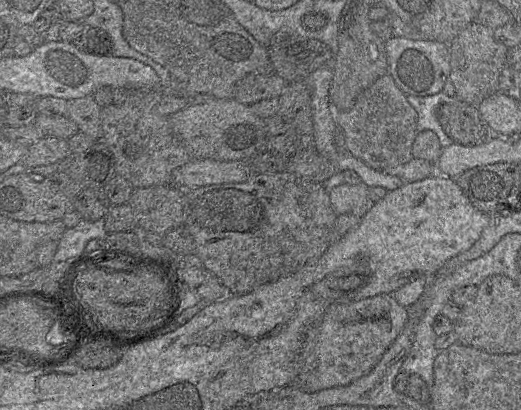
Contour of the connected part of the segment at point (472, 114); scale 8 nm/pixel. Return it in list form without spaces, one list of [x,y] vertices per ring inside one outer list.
[[[464,101],[441,104],[435,115],[443,131],[454,143],[477,146],[497,137],[482,118],[479,108]]]

